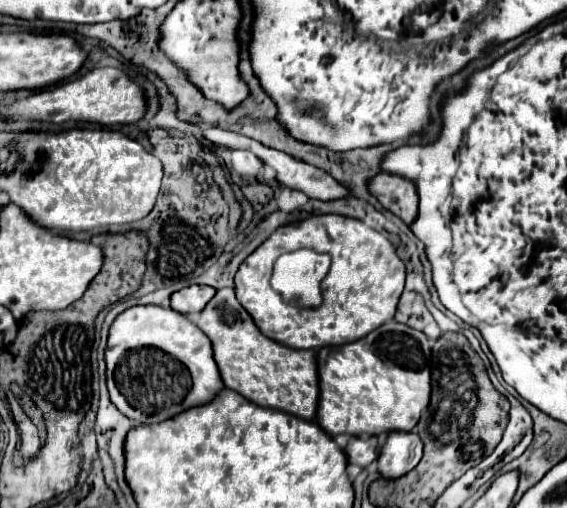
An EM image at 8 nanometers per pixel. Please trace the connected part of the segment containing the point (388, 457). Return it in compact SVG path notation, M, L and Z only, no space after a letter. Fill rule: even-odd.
M400 430L390 432L376 458L380 476L392 480L408 474L420 462L420 460L410 460L410 454L414 454L418 440L420 438L416 432L400 432Z

